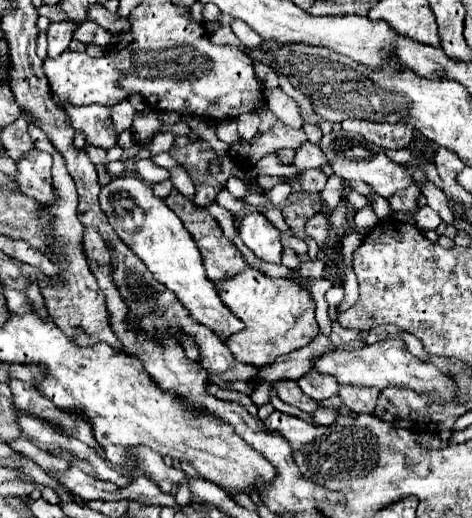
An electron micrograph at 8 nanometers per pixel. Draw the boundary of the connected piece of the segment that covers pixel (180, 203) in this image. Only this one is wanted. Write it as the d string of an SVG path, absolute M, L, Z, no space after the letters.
M176 188L164 198L164 202L166 202L166 206L182 220L184 228L190 232L190 236L192 236L194 242L198 244L198 248L200 248L200 252L202 252L202 256L204 256L204 266L206 266L208 278L210 278L212 282L220 282L222 278L236 276L236 272L244 272L244 268L248 268L248 262L244 260L242 252L240 252L228 238L224 238L220 224L216 222L216 218L214 218L210 212L206 212L206 210L200 208L200 206L196 206L190 198L186 198L184 194L180 194Z

